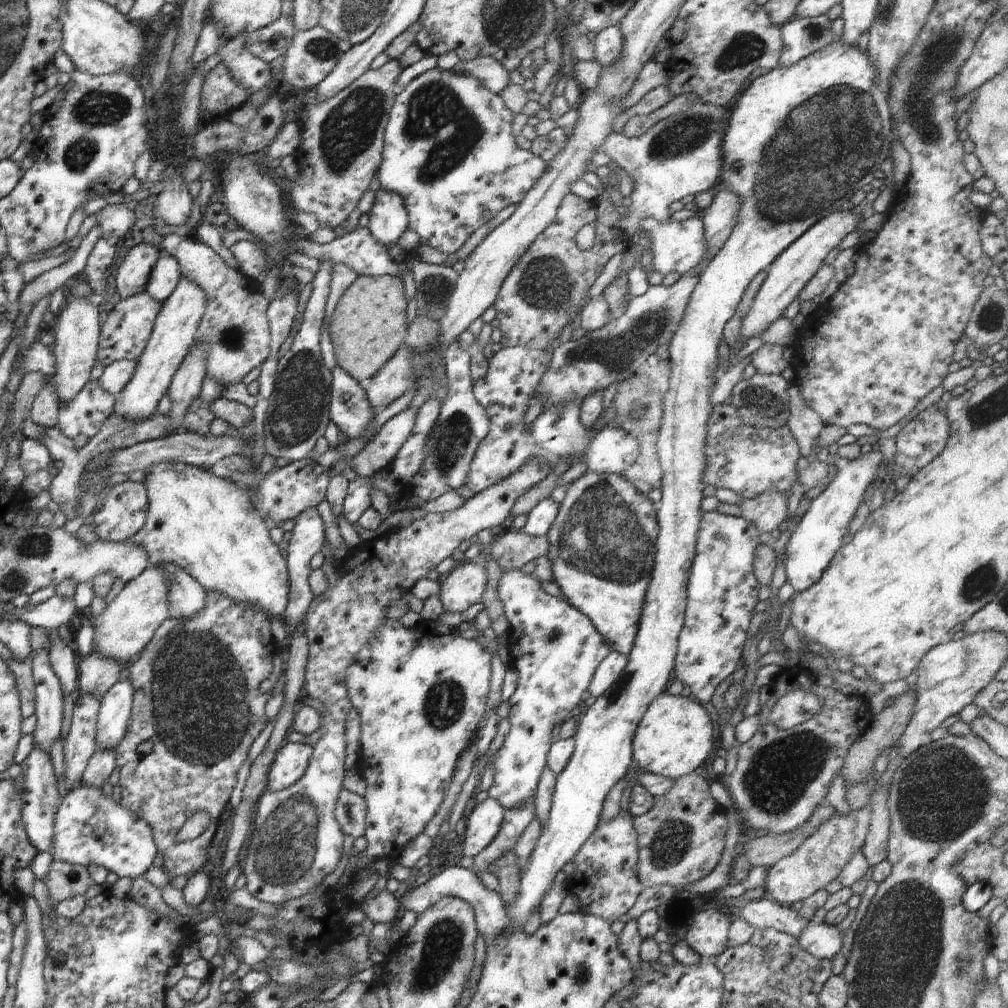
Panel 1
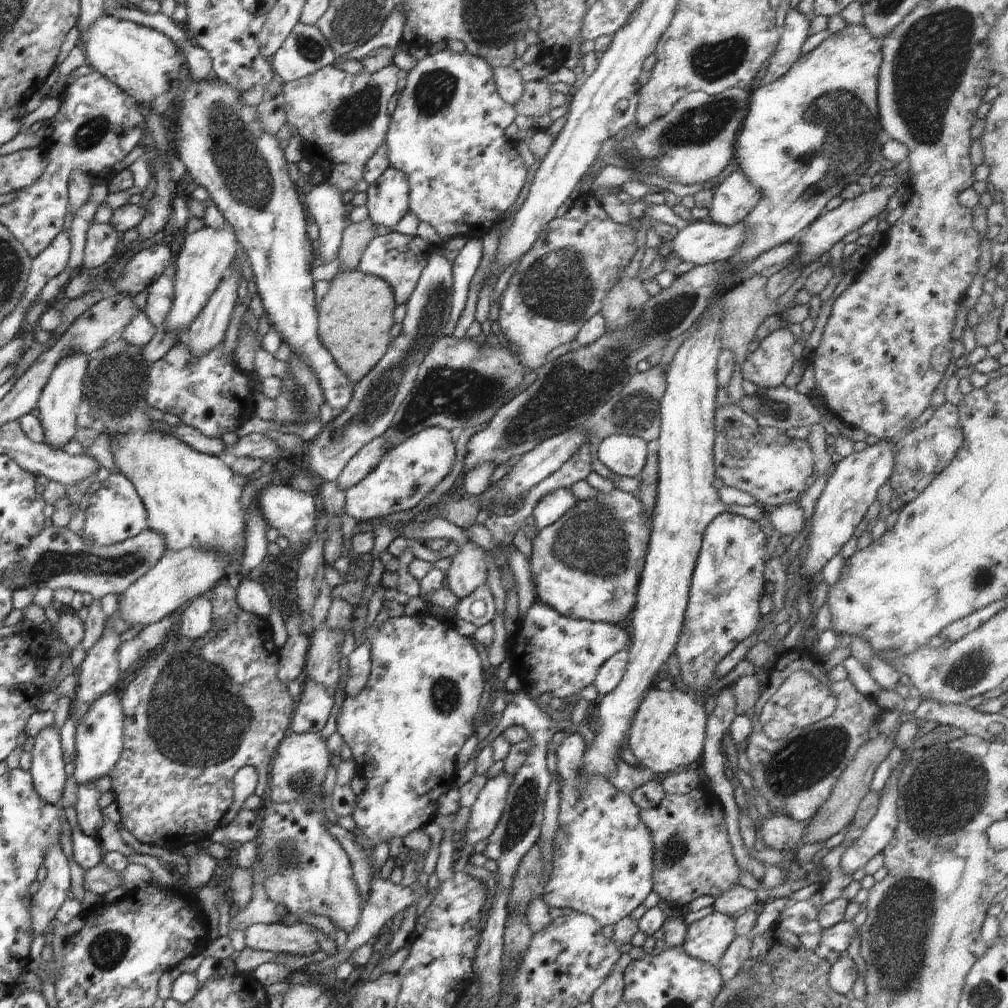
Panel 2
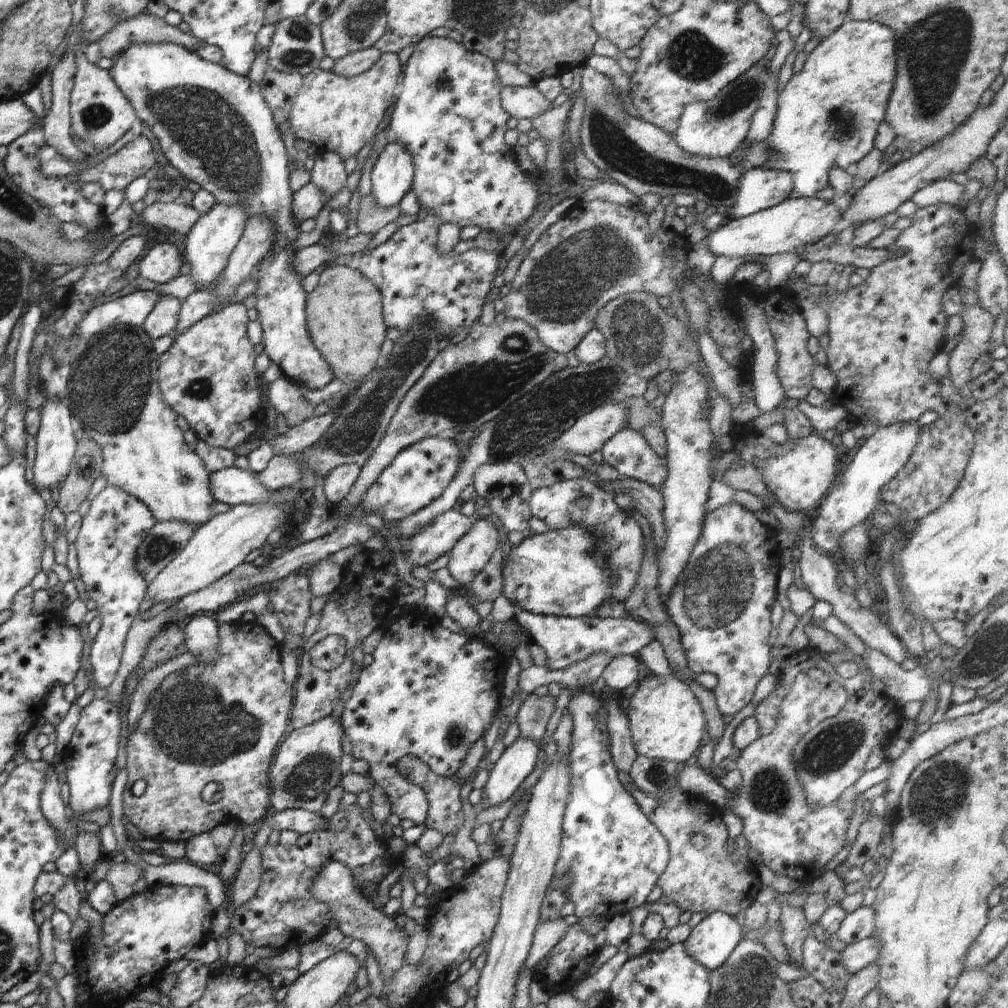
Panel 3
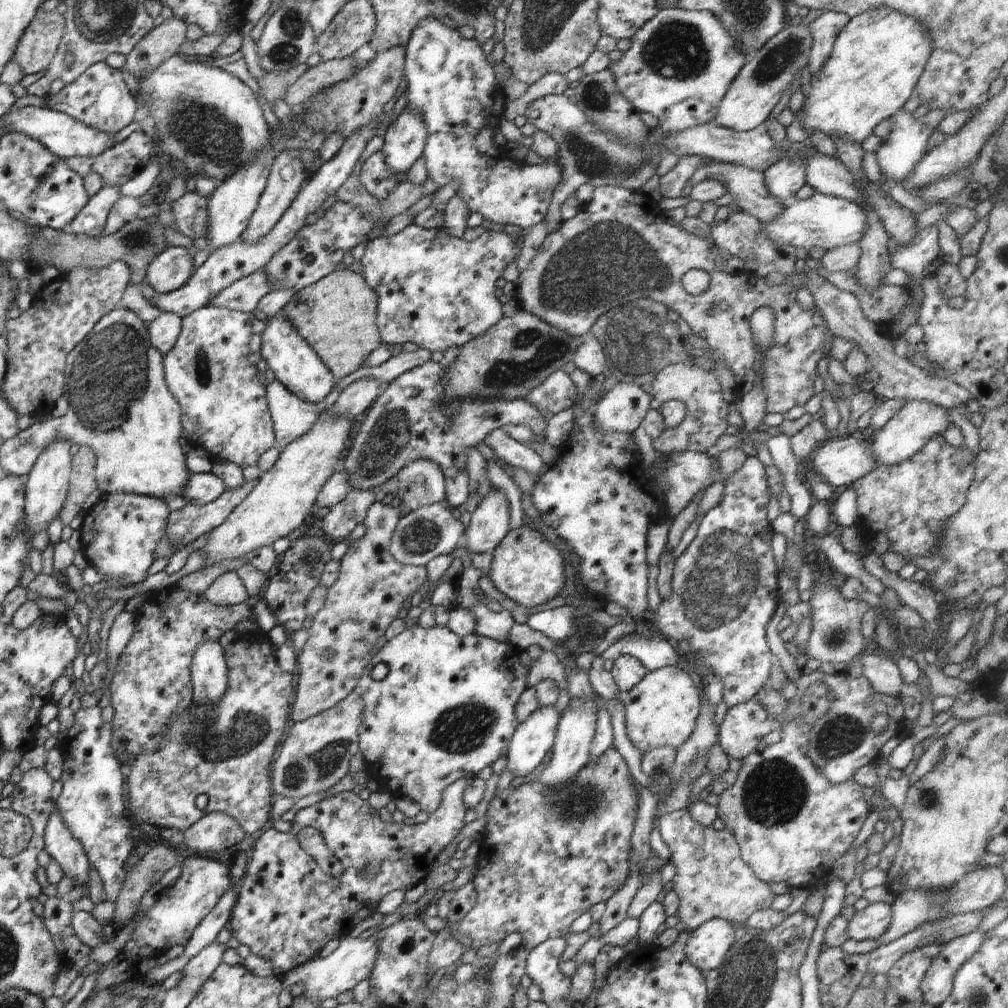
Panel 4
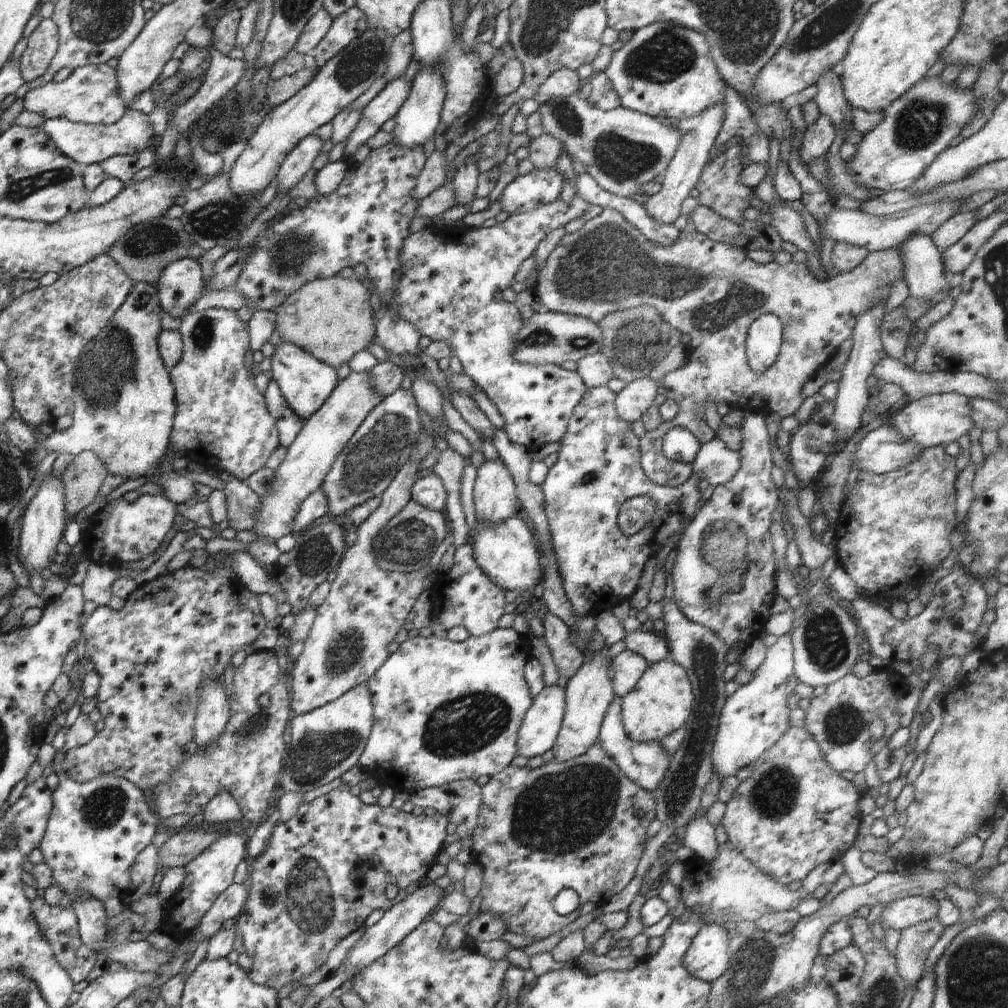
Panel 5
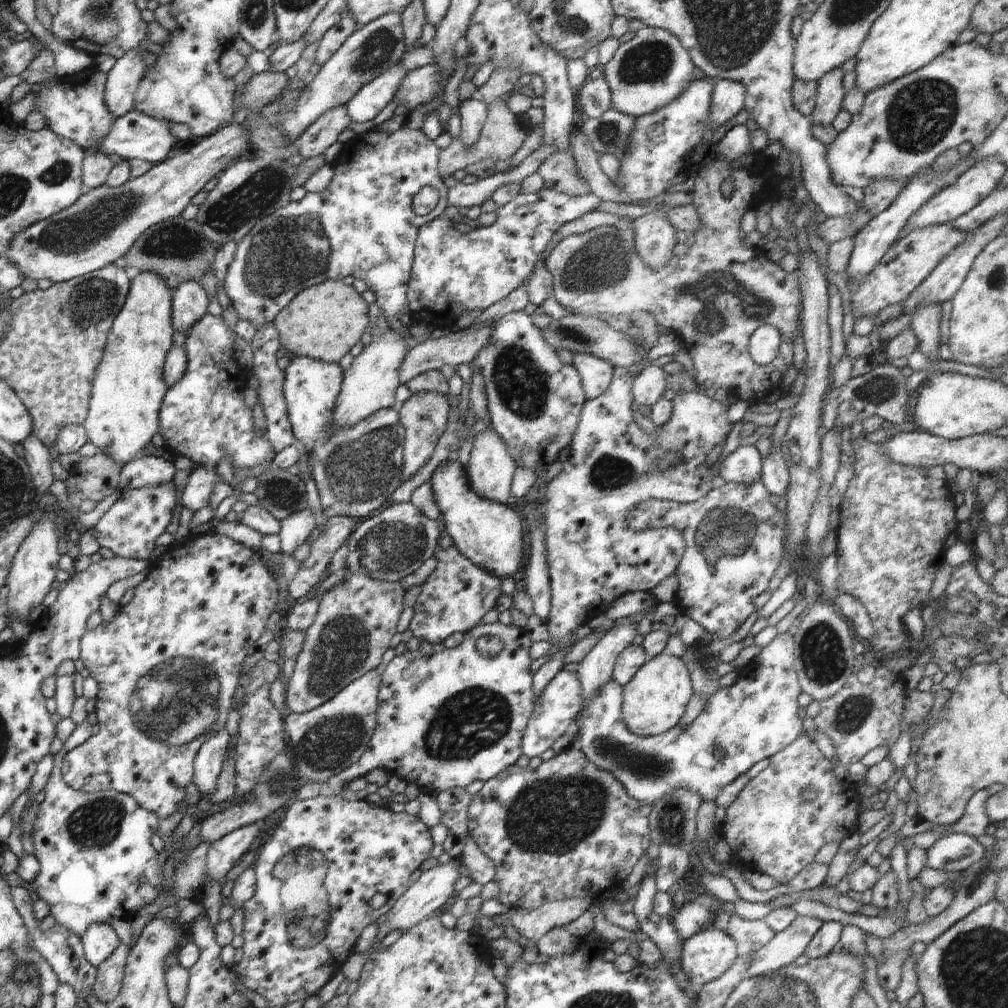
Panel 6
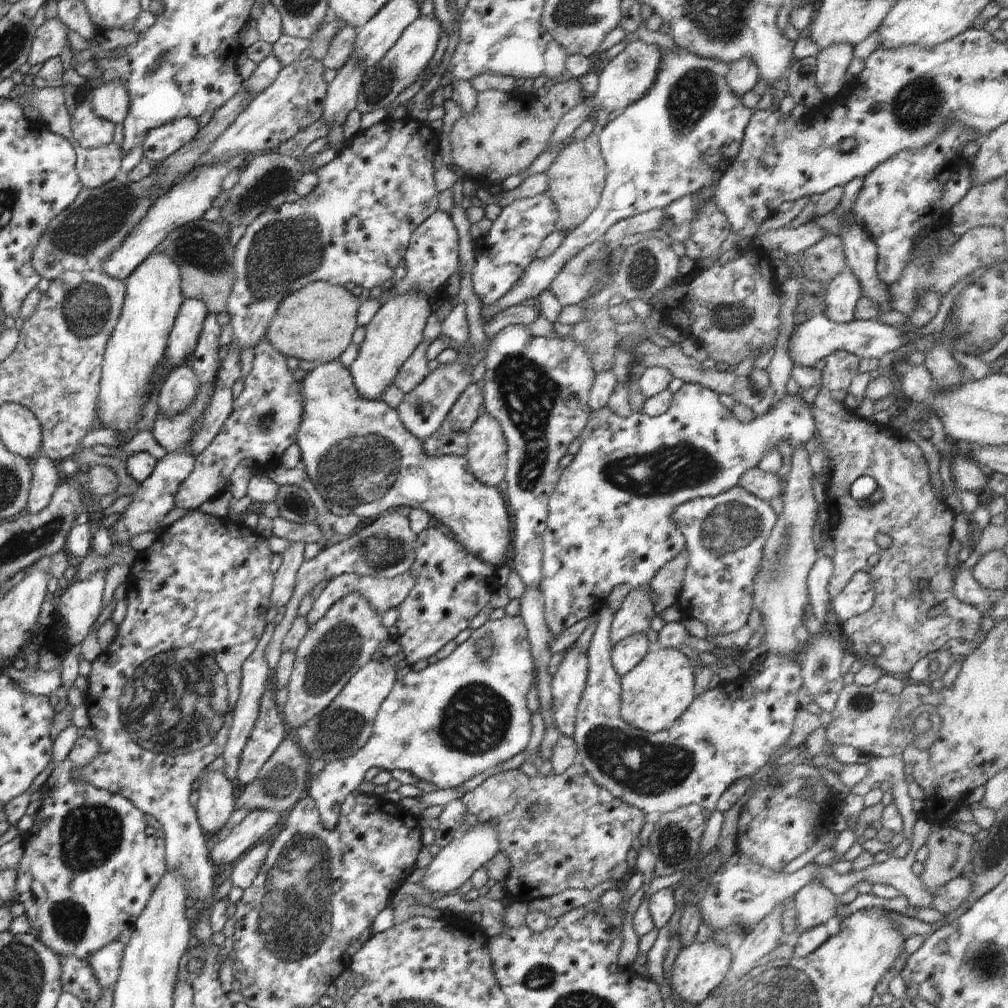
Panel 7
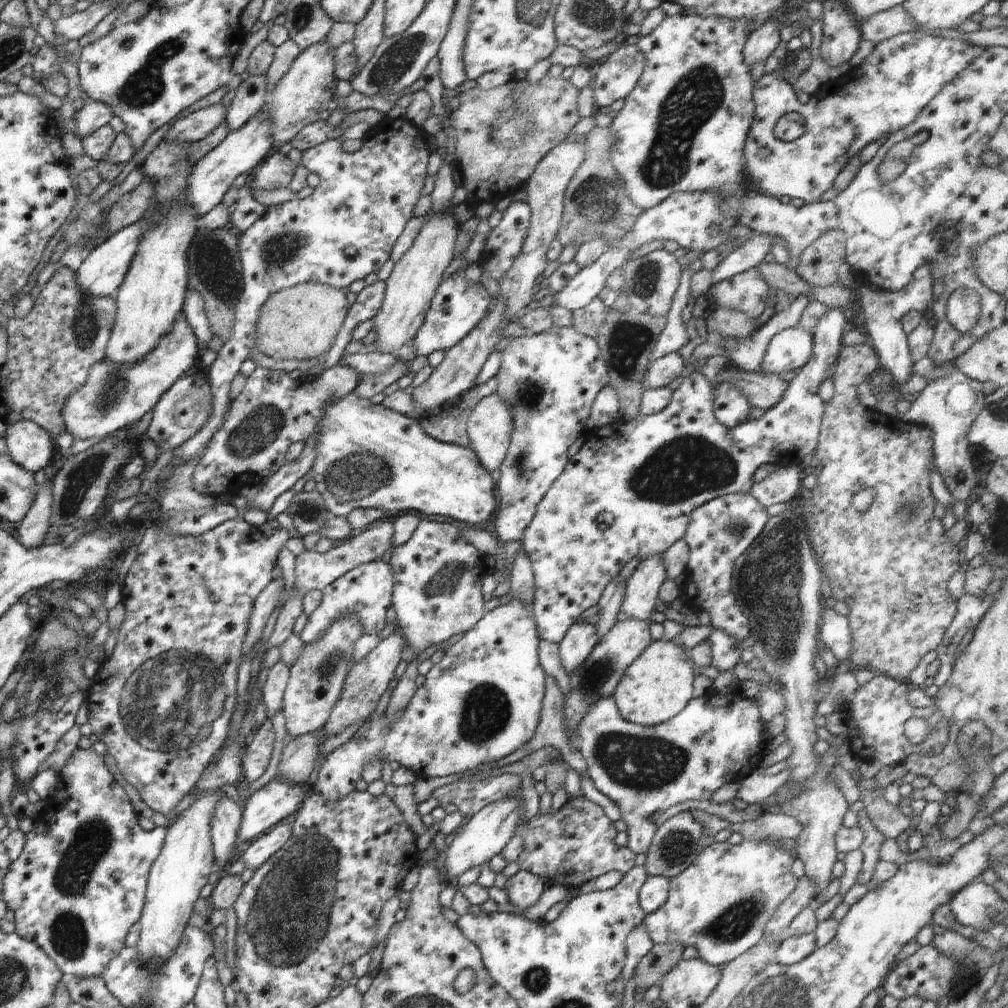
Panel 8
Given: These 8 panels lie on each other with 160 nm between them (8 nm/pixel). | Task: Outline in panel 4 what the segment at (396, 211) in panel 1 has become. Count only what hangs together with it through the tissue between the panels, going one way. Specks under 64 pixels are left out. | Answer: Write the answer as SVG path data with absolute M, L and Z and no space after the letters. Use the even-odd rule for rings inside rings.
M406 107L388 126L383 136L385 163L397 177L405 176L412 164L423 156L427 128L423 116Z

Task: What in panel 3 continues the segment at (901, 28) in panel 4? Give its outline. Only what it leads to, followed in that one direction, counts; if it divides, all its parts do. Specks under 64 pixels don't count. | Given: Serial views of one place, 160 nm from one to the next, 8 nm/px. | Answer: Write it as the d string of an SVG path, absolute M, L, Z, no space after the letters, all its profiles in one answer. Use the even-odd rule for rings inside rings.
M848 19L807 55L802 71L790 78L784 92L777 98L775 123L771 136L766 140L771 154L763 165L792 174L792 199L814 197L818 190L828 186L832 166L851 171L875 147L878 125L885 120L896 82L896 65L895 32L876 20Z

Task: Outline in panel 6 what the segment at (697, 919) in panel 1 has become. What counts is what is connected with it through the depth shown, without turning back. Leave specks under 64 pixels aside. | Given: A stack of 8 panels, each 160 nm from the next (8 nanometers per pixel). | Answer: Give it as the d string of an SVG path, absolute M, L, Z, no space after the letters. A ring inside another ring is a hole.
M712 926L698 931L683 942L681 969L696 988L720 978L739 955L737 944L724 931Z

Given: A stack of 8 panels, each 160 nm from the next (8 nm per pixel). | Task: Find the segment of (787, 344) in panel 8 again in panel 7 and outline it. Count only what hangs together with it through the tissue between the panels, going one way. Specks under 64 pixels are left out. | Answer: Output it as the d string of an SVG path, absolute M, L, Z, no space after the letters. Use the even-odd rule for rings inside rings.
M816 314L793 328L788 343L790 358L794 365L801 367L812 367L815 362L836 351L846 351L860 359L864 357L879 359L884 353L894 353L902 349L903 328L903 325L891 327L876 319L854 320L848 324L838 324L822 314Z

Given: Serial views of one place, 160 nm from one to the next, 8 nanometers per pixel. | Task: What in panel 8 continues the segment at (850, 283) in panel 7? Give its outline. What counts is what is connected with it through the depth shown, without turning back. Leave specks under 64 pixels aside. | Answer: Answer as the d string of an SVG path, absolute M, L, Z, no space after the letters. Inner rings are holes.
M829 308L828 312L818 321L813 332L813 345L811 346L811 357L808 362L800 369L800 372L789 382L786 392L783 394L780 402L777 402L771 409L768 409L759 419L748 419L731 430L716 420L713 414L713 390L710 383L702 373L694 372L690 376L684 376L679 388L673 392L673 400L664 407L664 410L651 415L636 414L634 418L619 416L613 423L594 429L586 433L585 441L580 450L574 456L568 459L568 464L564 472L554 481L554 484L548 489L542 502L537 506L534 518L529 524L523 540L523 548L530 560L534 573L534 598L533 613L535 625L540 639L546 639L548 642L556 643L564 638L566 631L572 623L576 621L582 612L590 606L597 605L604 587L622 570L629 560L634 556L640 558L640 561L647 556L654 556L656 553L666 552L674 542L683 539L686 534L687 524L689 523L690 513L699 506L706 504L716 497L723 497L729 494L749 494L752 485L755 483L754 473L760 466L765 464L775 465L803 465L804 456L816 450L818 437L820 434L821 420L824 414L824 402L818 394L820 385L830 377L832 366L834 366L841 349L842 333L848 330L850 322L844 318L841 310L838 308Z

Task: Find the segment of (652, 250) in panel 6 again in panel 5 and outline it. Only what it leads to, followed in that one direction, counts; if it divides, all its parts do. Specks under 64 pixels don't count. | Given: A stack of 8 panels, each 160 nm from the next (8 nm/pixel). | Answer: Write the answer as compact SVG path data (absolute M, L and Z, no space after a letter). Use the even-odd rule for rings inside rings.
M724 100L721 103L709 106L705 111L699 112L697 115L682 119L679 122L678 128L681 132L680 144L667 166L661 190L655 195L650 195L647 204L644 206L645 211L657 223L661 225L673 225L676 219L682 215L681 204L683 200L695 188L704 165L710 160L710 149L722 128L726 107L727 104Z

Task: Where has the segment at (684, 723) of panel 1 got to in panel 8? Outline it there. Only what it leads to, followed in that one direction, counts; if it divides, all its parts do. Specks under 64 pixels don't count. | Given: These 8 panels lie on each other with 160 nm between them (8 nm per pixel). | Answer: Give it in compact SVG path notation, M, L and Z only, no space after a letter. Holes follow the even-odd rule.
M673 640L654 641L626 669L612 696L620 716L631 723L657 725L682 712L693 698L695 672L687 651Z

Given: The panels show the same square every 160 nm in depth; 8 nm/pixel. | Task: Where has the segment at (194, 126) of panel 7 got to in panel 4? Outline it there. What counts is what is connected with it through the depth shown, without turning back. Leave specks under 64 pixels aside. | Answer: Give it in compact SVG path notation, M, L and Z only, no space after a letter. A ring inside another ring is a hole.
M30 105L19 110L9 110L2 117L4 117L5 124L1 130L4 133L18 131L27 134L39 140L52 154L63 159L100 156L114 145L115 134L94 130L79 120L50 108Z

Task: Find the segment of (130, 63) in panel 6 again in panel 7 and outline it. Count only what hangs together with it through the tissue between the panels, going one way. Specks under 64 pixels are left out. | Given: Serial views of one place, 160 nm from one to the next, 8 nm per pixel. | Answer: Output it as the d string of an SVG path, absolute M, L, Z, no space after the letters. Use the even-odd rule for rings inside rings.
M121 79L108 81L102 87L93 90L92 110L96 116L120 124L126 118L129 109L127 86Z

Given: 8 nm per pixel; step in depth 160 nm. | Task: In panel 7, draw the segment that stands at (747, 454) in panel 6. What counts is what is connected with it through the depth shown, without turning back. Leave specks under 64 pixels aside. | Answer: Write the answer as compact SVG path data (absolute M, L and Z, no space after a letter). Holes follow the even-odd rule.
M758 467L745 472L744 476L740 478L738 486L766 502L770 502L776 496L782 498L784 494L778 475L764 472Z

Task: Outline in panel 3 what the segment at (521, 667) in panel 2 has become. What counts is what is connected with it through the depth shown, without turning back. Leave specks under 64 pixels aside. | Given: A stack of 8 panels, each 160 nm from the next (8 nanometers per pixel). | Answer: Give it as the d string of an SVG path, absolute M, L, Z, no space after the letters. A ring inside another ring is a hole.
M518 610L515 622L529 632L530 642L544 648L547 654L548 668L558 670L573 662L602 653L612 655L637 655L642 647L655 639L655 630L651 624L641 620L622 617L600 619L596 614L581 617L563 617Z

